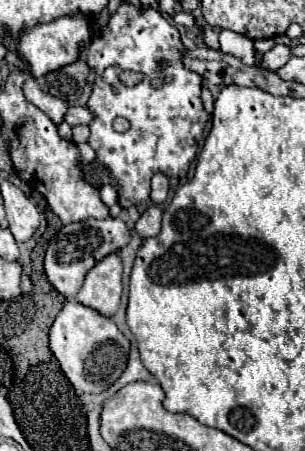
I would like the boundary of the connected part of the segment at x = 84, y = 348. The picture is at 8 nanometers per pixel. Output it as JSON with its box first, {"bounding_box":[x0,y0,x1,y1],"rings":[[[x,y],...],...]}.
{"bounding_box":[49,301,129,395],"rings":[[[67,301],[55,317],[49,331],[49,347],[57,357],[65,377],[75,387],[77,395],[103,393],[125,371],[129,359],[129,341],[117,329],[113,319],[89,309],[77,301]]]}

